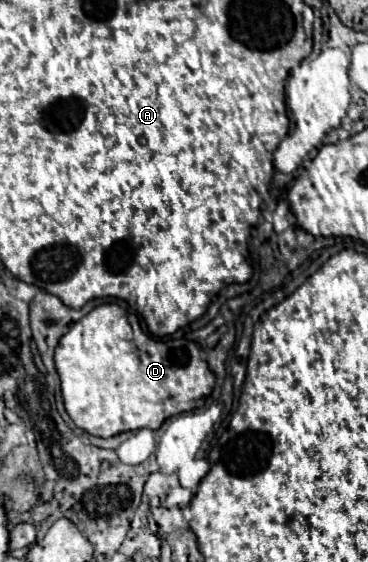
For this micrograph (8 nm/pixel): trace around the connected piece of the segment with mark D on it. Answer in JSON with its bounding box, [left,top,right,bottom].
[54,303,214,437]

